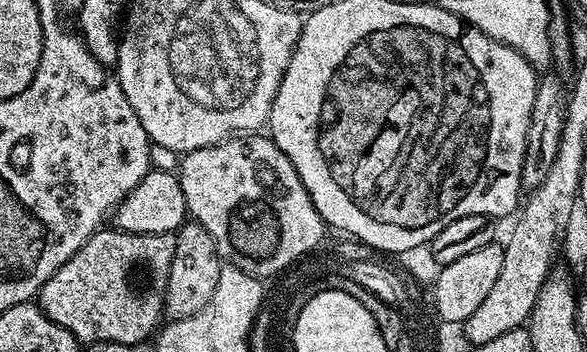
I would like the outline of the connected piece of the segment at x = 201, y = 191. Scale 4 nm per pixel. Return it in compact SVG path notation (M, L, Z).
M236 135L216 145L184 153L180 161L183 162L177 168L177 176L188 214L209 233L216 251L226 264L235 265L255 277L259 273L259 215L275 211L273 201L297 201L297 195L303 195L305 191L305 183L301 183L293 163L289 163L289 159L267 135Z

